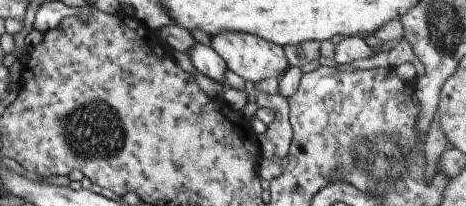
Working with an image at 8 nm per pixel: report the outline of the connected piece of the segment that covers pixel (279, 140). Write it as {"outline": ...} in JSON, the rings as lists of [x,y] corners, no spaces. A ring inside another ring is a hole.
{"outline":[[[256,91],[257,107],[270,108],[274,118],[262,134],[254,134],[259,153],[263,158],[278,159],[287,156],[291,142],[292,129],[288,122],[288,103],[280,94],[264,94]]]}

